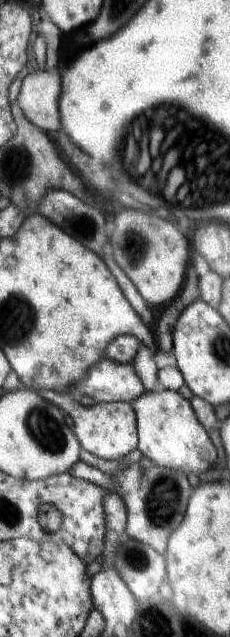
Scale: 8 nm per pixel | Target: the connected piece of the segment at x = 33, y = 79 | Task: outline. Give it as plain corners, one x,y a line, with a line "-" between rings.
57,67
53,68
53,72
38,70
28,73
23,80
17,104
35,127
54,134
62,129
62,88
61,72

